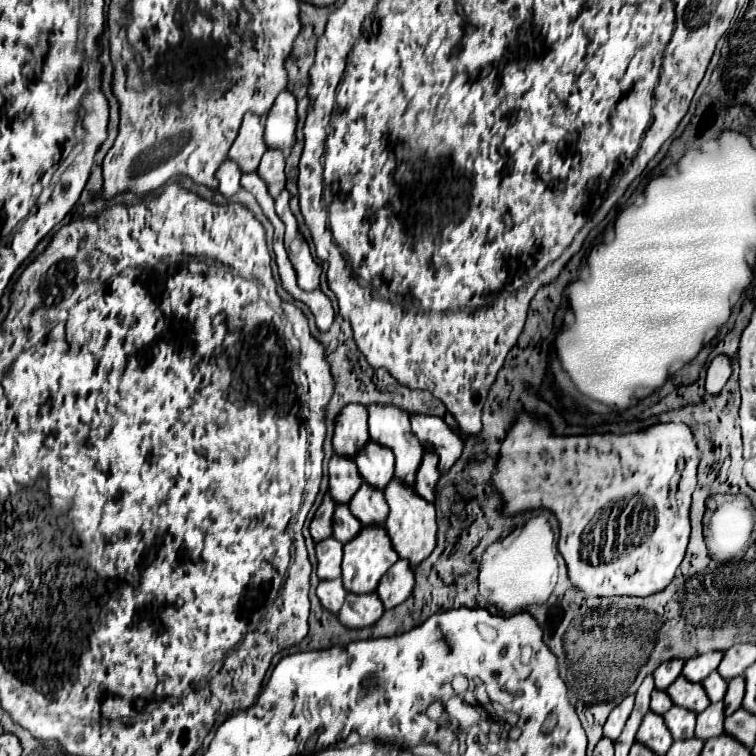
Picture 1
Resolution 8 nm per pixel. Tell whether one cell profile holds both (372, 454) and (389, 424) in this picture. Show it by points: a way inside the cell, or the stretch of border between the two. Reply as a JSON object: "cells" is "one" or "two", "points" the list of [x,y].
{"cells":"two","points":[[370,440],[372,442],[379,443],[380,446],[388,447],[388,450],[391,450],[392,454],[394,454],[394,480]]}

